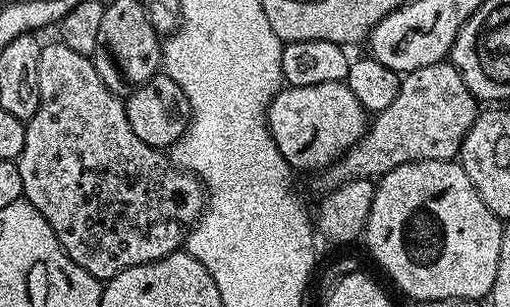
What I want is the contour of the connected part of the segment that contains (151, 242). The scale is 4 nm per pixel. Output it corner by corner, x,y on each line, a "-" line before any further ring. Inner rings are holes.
60,41
50,44
47,42
43,46
40,53
40,105
34,116
25,120
25,124
24,149
16,160
20,169
22,194
26,202
34,206
44,217
44,221
48,221
48,225
56,233
60,245
66,250
68,257
72,257
72,261
76,261
76,265
80,265
80,269
88,269
88,273
92,273
92,277
96,277
99,281
105,281
129,267
144,265
171,255
173,251
177,251
183,246
188,228
198,222
198,217
206,205
206,192
203,185
191,171
179,171
159,148
140,141
140,137
136,137
136,133
132,133
132,125
128,125
125,102
115,92
110,91
108,85
104,85
104,81
100,81
100,73
96,73
91,56
76,53

